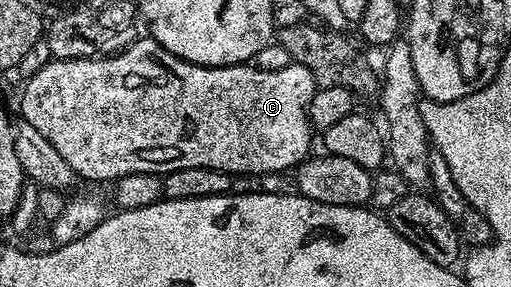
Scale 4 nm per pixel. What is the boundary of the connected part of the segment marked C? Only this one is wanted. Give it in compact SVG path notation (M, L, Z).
M149 37L135 38L129 47L105 57L95 57L93 59L56 59L51 58L40 73L36 73L31 79L25 80L26 88L22 91L22 112L21 118L28 121L76 169L76 173L83 180L86 179L110 179L117 181L125 175L135 175L136 173L152 173L163 177L171 171L180 169L192 169L193 167L207 167L217 171L225 171L231 176L242 174L270 174L273 171L289 172L297 168L311 154L310 135L312 128L310 125L310 102L316 90L316 84L312 73L304 69L300 64L291 62L290 66L275 71L261 71L257 65L235 65L232 67L201 67L195 63L184 61L168 49L161 47L155 39Z

